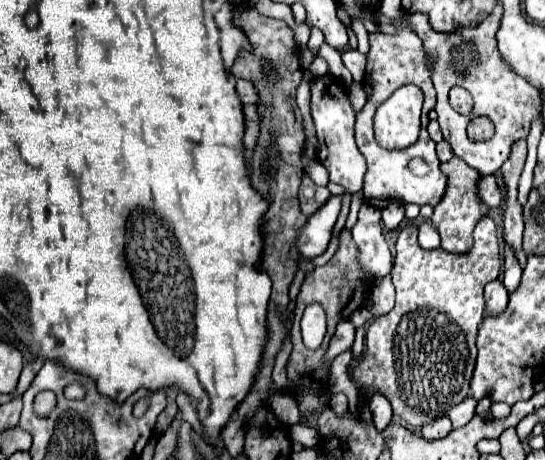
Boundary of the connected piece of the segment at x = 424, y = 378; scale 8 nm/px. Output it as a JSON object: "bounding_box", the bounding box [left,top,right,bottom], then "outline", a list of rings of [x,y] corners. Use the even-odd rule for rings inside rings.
{"bounding_box":[351,216,501,428],"outline":[[[483,216],[475,226],[475,244],[467,254],[451,254],[443,248],[423,250],[417,242],[415,226],[405,226],[397,238],[397,254],[391,270],[391,278],[397,290],[395,308],[385,314],[377,316],[365,336],[365,358],[351,370],[353,378],[361,386],[365,398],[373,392],[381,392],[389,398],[393,412],[399,414],[407,426],[421,428],[423,424],[445,416],[447,410],[469,396],[469,380],[473,376],[477,348],[477,328],[483,320],[485,310],[485,296],[483,288],[487,282],[495,280],[501,270],[501,256],[499,256],[499,238],[493,218]]]}

